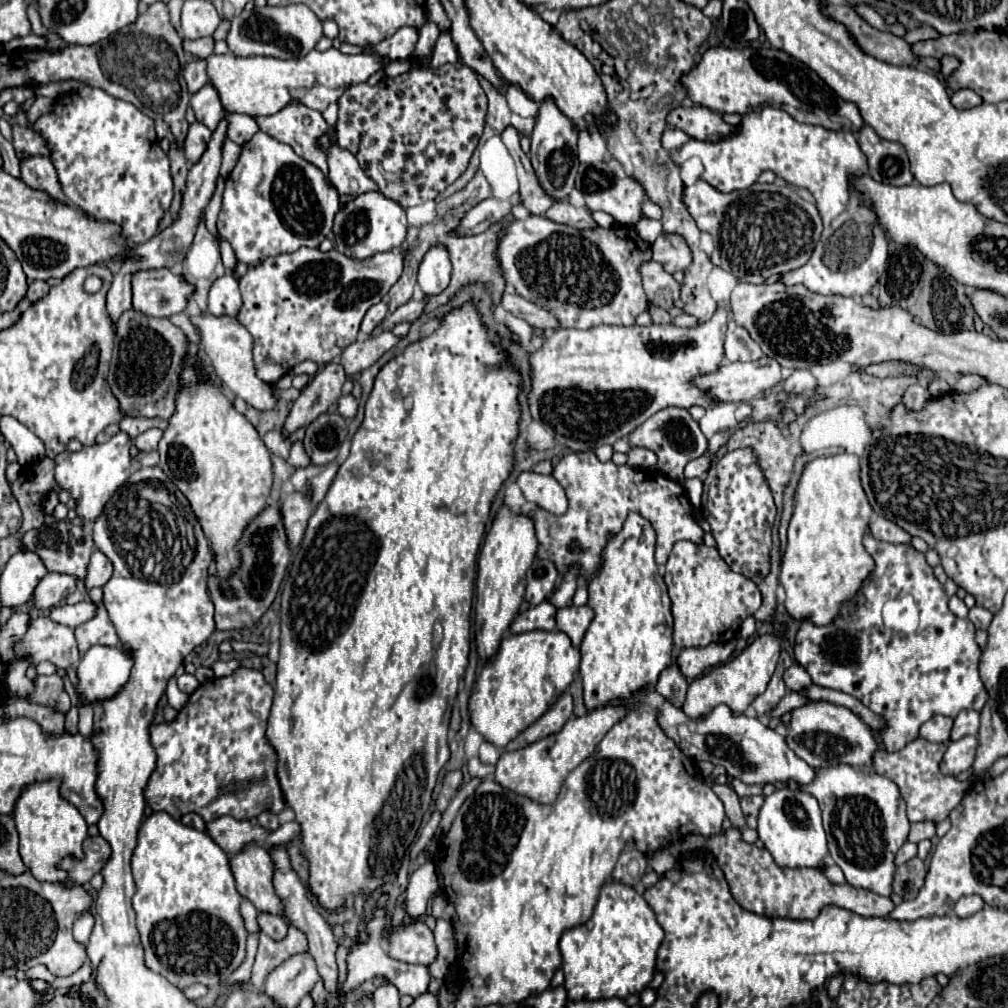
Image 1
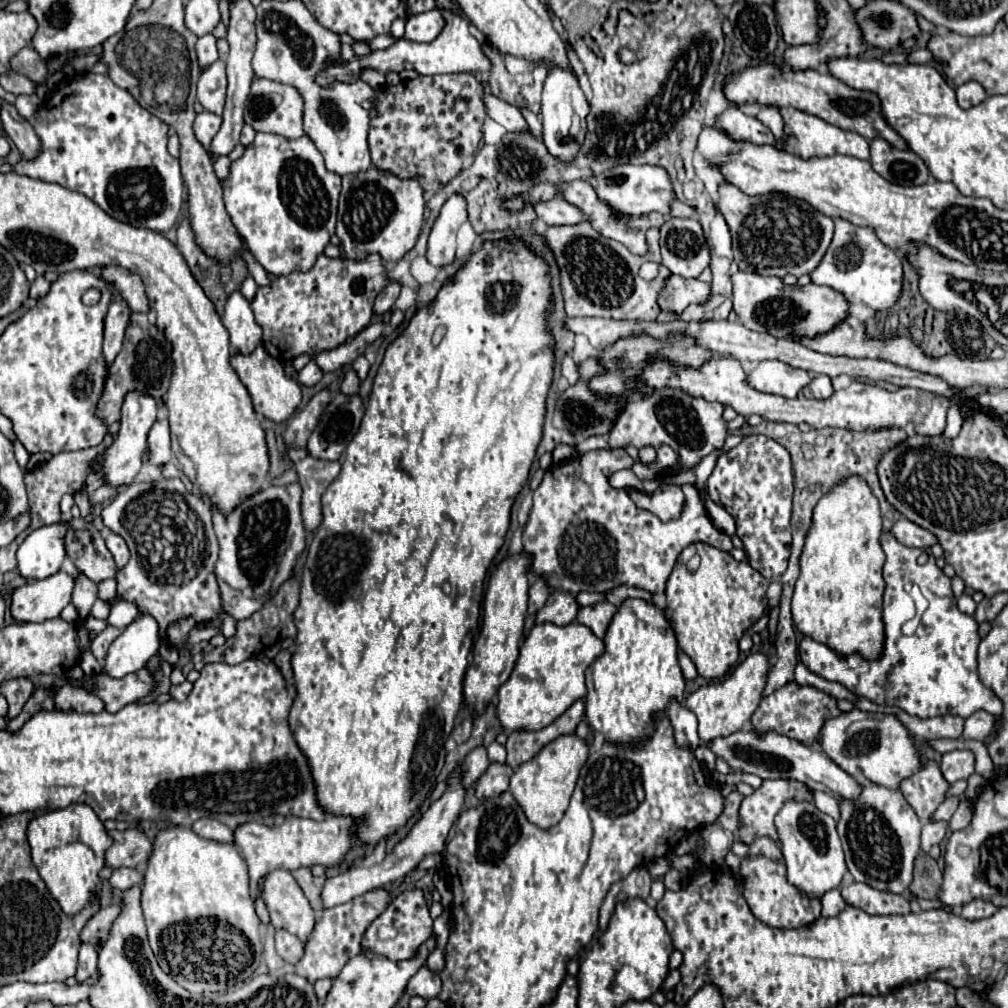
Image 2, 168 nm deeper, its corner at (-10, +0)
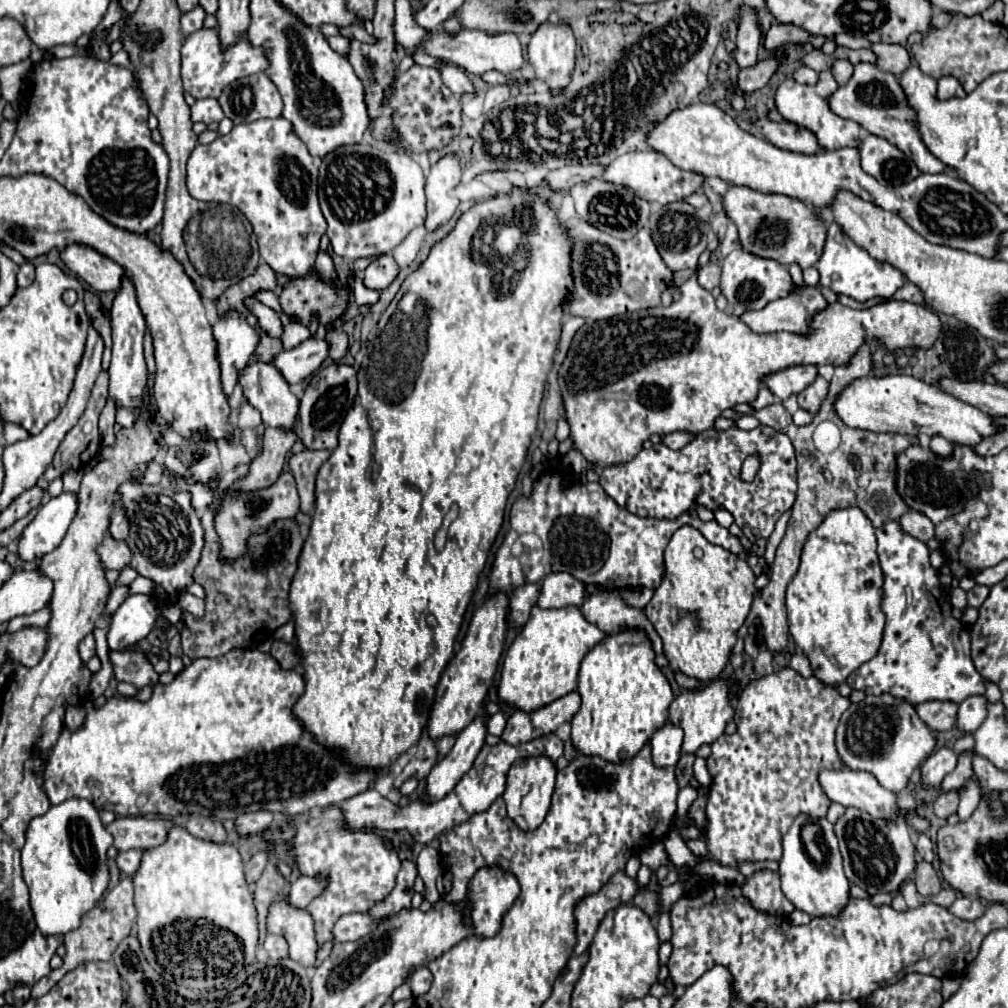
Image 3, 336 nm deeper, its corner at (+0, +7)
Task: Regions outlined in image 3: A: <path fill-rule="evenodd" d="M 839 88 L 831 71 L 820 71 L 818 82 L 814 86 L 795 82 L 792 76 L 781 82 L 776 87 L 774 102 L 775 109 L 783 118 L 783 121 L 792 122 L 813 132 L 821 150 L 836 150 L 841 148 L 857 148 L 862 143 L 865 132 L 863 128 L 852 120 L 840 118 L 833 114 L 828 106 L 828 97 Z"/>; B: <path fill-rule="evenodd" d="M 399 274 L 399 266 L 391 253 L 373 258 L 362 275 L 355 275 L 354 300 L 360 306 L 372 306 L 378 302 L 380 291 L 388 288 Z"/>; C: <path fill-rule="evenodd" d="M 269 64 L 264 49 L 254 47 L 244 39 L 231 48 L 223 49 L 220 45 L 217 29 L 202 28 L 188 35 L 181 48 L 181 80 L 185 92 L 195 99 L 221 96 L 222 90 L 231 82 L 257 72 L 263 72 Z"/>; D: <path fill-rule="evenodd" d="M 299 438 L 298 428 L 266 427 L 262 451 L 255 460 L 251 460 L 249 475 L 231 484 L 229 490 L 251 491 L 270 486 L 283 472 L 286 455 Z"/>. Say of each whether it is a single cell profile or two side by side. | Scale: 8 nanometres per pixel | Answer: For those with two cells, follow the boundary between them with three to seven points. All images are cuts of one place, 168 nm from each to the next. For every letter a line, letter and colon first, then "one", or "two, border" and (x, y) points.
A: one
B: two, border (362, 275), (362, 282), (378, 293)
C: one
D: one

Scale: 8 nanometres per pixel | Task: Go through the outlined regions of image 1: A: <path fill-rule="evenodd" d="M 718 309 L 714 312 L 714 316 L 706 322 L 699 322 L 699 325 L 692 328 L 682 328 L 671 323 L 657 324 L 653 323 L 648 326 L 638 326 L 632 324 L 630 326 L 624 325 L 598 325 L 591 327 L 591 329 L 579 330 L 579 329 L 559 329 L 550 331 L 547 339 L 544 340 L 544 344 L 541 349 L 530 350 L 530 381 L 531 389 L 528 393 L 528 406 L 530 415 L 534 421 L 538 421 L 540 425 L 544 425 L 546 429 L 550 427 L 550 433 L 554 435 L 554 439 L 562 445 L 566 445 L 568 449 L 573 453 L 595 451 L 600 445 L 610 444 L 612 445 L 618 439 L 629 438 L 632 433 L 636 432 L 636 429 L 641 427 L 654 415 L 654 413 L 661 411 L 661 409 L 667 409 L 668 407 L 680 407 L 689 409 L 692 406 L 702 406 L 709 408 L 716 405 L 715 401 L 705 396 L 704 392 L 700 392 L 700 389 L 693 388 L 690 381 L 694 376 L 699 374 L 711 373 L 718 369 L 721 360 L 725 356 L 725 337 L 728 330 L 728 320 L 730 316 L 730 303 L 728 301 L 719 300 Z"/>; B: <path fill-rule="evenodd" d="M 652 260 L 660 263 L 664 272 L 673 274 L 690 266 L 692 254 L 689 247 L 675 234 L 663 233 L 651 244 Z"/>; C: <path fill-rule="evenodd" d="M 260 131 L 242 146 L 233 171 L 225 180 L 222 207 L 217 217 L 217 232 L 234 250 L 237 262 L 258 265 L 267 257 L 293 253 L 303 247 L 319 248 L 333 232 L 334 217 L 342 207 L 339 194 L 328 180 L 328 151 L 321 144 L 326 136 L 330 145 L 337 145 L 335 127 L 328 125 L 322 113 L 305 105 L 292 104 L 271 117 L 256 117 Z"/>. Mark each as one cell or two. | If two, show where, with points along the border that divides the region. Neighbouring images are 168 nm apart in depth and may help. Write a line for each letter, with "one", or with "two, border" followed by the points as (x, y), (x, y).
A: one
B: one
C: two, border (260, 131), (263, 130), (278, 140), (285, 142), (299, 156), (311, 162), (327, 179)

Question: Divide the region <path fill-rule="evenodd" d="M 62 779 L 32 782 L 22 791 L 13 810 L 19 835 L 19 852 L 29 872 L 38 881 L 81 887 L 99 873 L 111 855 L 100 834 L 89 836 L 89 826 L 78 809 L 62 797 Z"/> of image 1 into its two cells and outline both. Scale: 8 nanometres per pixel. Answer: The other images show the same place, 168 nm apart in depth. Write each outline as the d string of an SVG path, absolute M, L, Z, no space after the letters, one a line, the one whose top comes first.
M59 778L32 782L22 789L13 810L20 856L32 876L41 882L63 884L67 874L57 870L57 863L67 855L82 858L83 841L89 836L88 824L78 809L62 797L61 786Z
M100 834L83 841L82 858L67 855L57 863L57 870L67 874L63 887L81 887L99 873L111 855L111 848Z

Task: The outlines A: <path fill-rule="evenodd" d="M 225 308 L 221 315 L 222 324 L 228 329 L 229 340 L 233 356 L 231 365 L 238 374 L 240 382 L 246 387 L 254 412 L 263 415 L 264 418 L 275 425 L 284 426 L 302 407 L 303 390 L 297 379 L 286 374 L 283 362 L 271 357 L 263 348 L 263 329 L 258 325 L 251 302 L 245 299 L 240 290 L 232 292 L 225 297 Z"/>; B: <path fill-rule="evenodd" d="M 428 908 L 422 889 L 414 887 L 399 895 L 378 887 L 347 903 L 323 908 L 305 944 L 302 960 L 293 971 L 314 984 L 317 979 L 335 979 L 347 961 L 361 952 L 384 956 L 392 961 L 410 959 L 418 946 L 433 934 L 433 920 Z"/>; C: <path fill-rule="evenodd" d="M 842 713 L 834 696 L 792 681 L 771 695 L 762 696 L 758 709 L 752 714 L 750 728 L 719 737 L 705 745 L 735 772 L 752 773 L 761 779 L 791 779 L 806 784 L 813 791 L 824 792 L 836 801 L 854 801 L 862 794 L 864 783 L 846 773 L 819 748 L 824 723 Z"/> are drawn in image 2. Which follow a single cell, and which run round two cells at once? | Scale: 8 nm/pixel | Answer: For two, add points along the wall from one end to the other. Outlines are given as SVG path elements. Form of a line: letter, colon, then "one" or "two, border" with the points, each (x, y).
A: two, border (262, 347), (258, 346), (249, 355), (233, 354)
B: two, border (395, 895), (385, 909), (363, 931), (359, 942), (362, 951)
C: two, border (749, 728), (761, 733), (775, 731), (803, 744), (818, 746)

